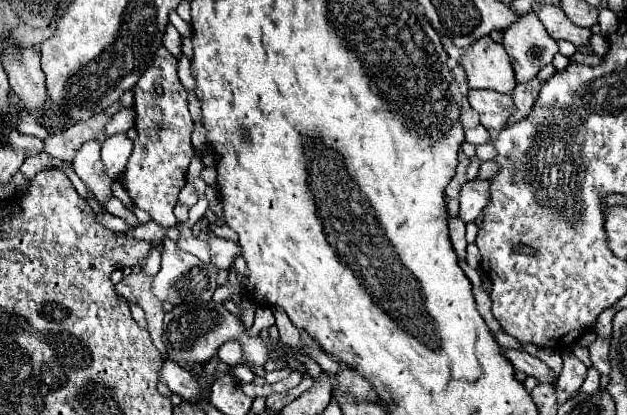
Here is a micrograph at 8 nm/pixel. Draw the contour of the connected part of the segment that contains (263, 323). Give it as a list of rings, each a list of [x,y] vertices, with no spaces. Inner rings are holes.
[[[257,306],[255,310],[255,324],[251,326],[251,334],[259,334],[259,330],[263,328],[271,328],[275,324],[275,316],[271,312],[269,306]]]

